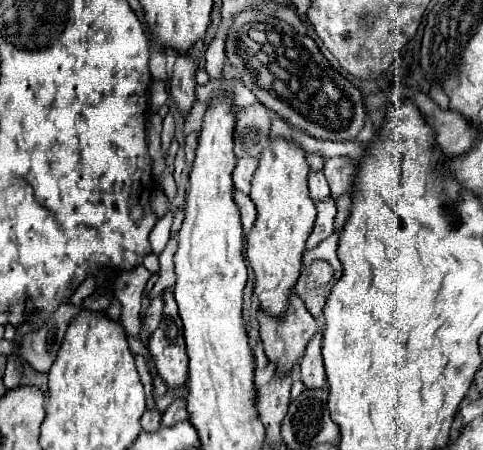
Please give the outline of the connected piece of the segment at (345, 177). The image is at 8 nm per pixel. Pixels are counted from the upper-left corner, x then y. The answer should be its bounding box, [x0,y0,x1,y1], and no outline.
[324,156,354,198]

